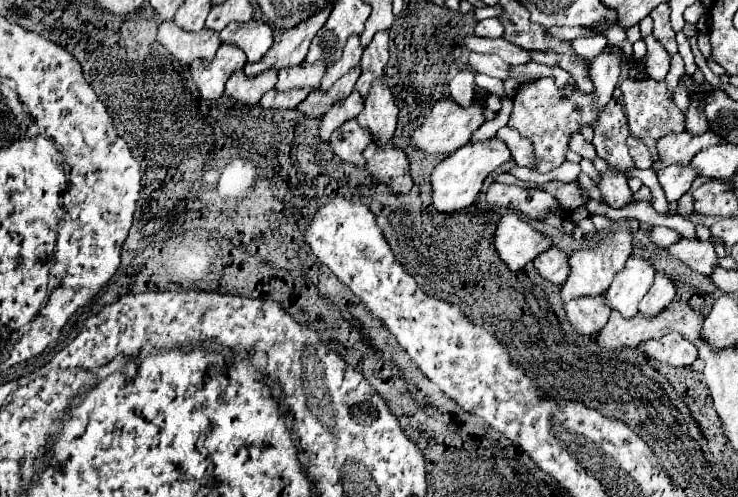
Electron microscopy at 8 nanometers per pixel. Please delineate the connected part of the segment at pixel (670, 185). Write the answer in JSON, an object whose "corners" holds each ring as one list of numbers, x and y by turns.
{"corners":[[670,166,670,168,662,168,658,170,658,182,664,188,666,200,678,202,682,194,688,192,688,188,692,186,692,180,698,176,698,172,694,172,694,168,686,166,686,168,678,168,678,166]]}

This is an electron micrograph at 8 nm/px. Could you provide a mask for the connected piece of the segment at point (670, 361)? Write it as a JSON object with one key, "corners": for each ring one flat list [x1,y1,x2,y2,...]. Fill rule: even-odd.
{"corners":[[670,332,660,340,642,342,640,352,646,358,666,366,692,366,692,362,698,358,696,346,678,332]]}

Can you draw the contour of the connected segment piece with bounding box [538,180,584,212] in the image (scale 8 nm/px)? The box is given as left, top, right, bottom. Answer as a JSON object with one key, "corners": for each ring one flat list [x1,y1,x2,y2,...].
{"corners":[[554,180,554,182,542,184,538,188,550,192,552,196,556,196,560,206,564,208,564,212,572,212,572,210,576,210,578,206,584,204,584,198,580,194,580,186,576,182,558,182,558,180]]}

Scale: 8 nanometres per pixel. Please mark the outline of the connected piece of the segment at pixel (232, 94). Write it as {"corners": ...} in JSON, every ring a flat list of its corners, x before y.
{"corners":[[242,70,234,72,234,76,230,76,230,80,226,82,224,94,246,106,256,106,262,94,274,88,276,76,278,72,262,72,262,76,256,76,254,80,246,80,246,76,242,76]]}

